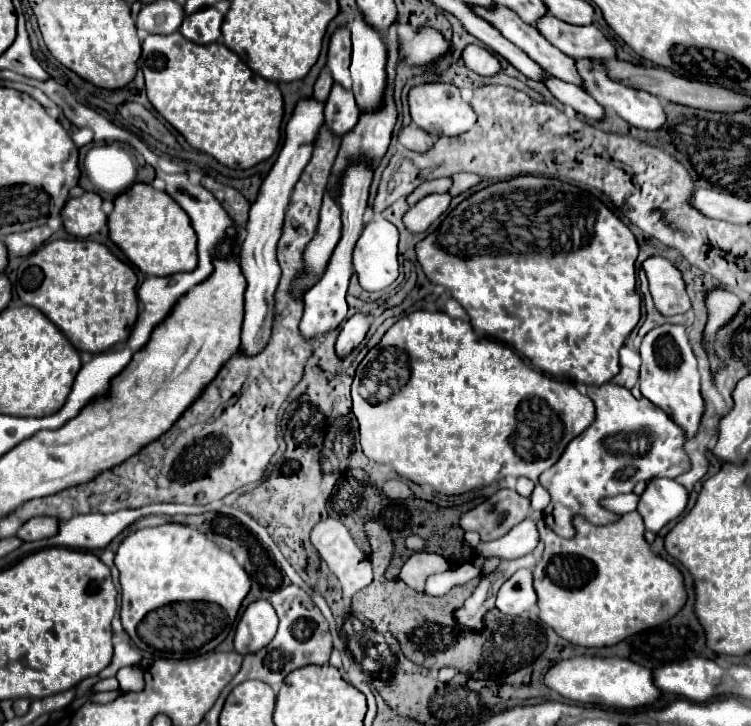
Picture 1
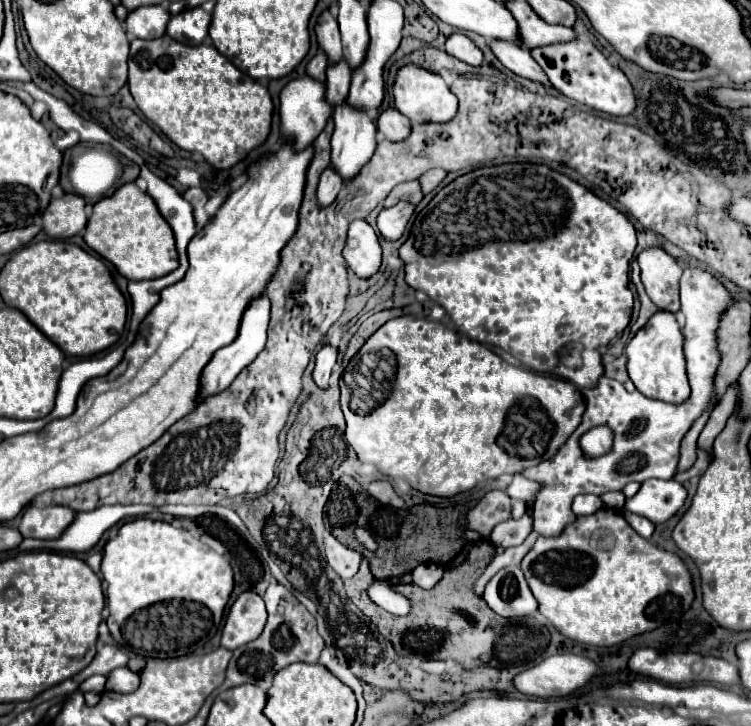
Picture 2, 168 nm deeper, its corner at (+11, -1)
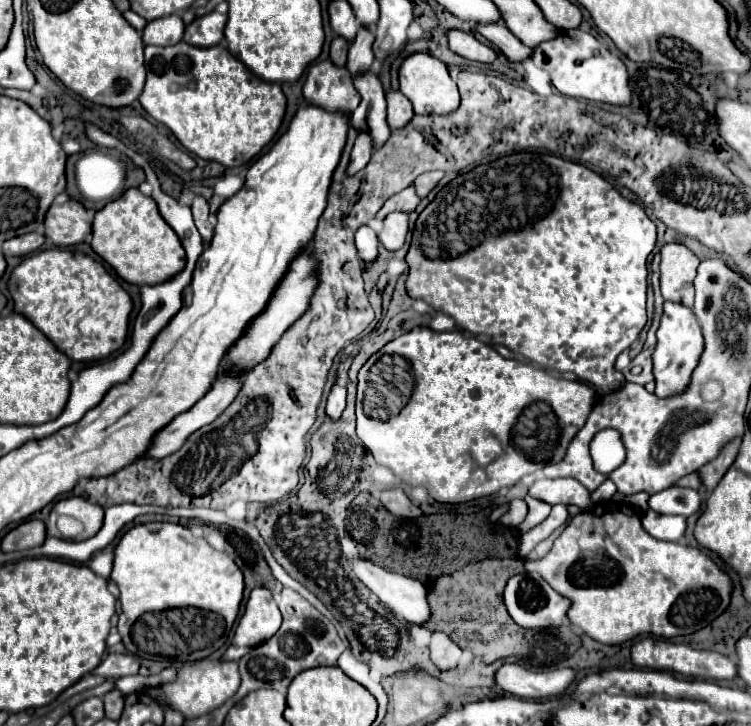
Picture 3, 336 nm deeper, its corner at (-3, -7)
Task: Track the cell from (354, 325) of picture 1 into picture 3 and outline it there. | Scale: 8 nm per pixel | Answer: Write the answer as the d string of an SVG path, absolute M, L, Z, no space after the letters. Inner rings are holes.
M335 381L333 389L329 393L329 399L327 399L327 409L325 409L331 419L339 419L339 415L343 413L345 397L347 397L347 389L343 385L339 385L339 381Z

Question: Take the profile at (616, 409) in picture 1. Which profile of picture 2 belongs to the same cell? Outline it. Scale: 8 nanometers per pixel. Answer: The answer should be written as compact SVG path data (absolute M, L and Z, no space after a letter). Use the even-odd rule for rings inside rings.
M695 267L685 269L681 277L681 313L687 319L687 329L683 327L683 333L685 333L686 371L691 385L691 395L685 403L675 405L649 399L639 391L629 393L623 387L623 383L609 377L601 377L593 389L581 389L581 393L585 395L585 413L579 427L571 433L571 437L565 441L565 445L557 451L555 457L521 471L525 477L543 483L543 489L535 501L533 511L535 517L533 529L539 535L555 537L563 531L565 525L575 521L571 501L579 493L603 495L607 491L621 491L629 481L643 483L651 477L673 479L683 435L705 413L705 409L709 409L709 405L715 407L715 403L711 403L713 381L721 365L721 353L717 349L717 327L719 317L733 301L735 299L731 291L709 271ZM595 425L611 427L615 433L615 445L607 455L587 461L579 449L579 435L583 435L587 429Z

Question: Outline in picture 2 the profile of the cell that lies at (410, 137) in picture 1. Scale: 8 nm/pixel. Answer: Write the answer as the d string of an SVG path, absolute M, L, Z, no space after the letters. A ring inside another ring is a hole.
M387 107L385 111L381 111L379 119L377 119L377 127L381 131L381 135L389 141L401 141L409 135L411 123L405 115L401 115L395 107Z

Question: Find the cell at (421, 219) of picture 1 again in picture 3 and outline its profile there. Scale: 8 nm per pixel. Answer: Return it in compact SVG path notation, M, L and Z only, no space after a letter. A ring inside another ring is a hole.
M389 213L383 221L383 231L379 233L379 241L385 249L397 251L405 245L409 233L409 215L407 213Z

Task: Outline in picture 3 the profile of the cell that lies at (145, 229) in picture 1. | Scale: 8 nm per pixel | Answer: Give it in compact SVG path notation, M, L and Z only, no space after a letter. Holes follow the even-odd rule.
M127 189L119 199L95 213L91 247L121 279L133 285L159 285L185 267L185 249L177 233L159 215L157 203L139 189Z

